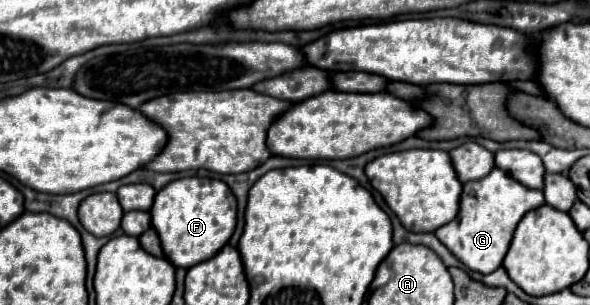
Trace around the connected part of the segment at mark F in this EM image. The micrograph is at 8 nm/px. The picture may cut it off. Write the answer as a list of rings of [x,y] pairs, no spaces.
[[[184,177],[168,183],[156,193],[150,209],[152,227],[156,229],[164,257],[174,267],[194,267],[216,255],[224,247],[236,227],[236,197],[220,179]]]

